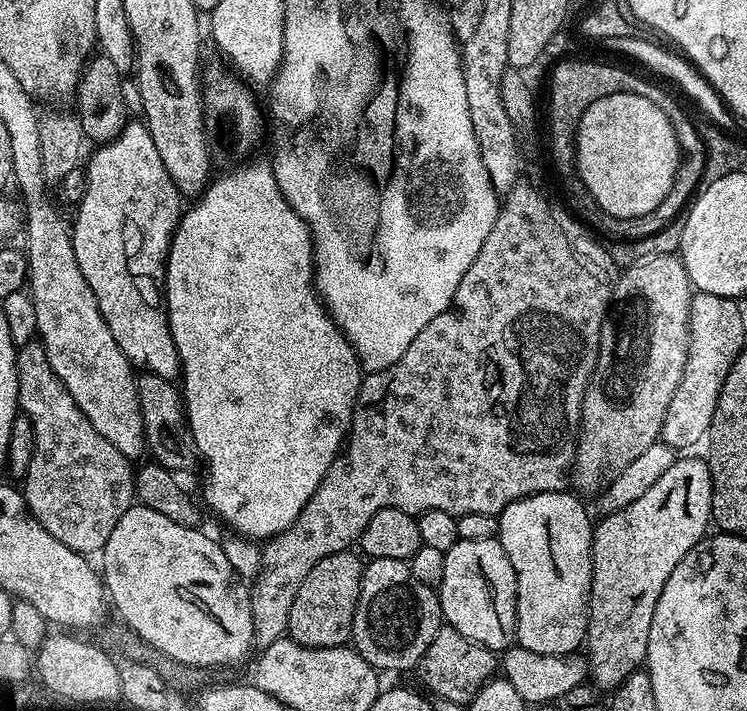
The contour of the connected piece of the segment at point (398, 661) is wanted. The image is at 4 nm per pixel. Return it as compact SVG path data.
M394 558L369 559L364 566L364 577L358 594L358 602L354 610L351 643L360 656L370 662L377 670L385 668L388 672L404 672L407 668L415 669L419 665L422 654L426 654L426 646L434 639L434 634L442 627L440 614L440 597L418 578L414 578L411 567L405 561Z

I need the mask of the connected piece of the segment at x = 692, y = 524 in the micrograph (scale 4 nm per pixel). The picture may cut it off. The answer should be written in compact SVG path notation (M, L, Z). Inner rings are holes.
M692 454L685 456L688 456L685 460L684 457L675 460L666 470L666 474L662 474L658 478L658 482L654 482L654 486L650 486L650 490L646 490L646 494L642 494L642 498L630 502L630 506L626 506L622 510L607 513L603 517L604 521L601 524L599 521L595 525L592 533L592 589L588 591L588 635L586 637L588 652L586 651L586 659L588 676L597 689L615 690L626 677L637 672L638 667L647 661L650 618L654 618L654 606L658 606L658 594L662 594L662 586L666 586L666 578L670 578L670 574L674 574L674 566L678 566L678 562L682 562L682 558L686 558L686 554L690 554L694 545L705 539L706 533L709 531L707 528L710 528L712 518L712 475L708 469L708 461L704 458L695 460Z

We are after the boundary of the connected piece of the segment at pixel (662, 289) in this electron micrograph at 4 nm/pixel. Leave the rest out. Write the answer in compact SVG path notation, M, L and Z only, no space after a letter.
M679 255L655 256L639 260L619 273L612 289L613 301L600 327L600 345L596 364L590 369L592 376L584 388L584 397L578 400L578 439L576 454L570 465L570 484L577 493L596 492L608 487L608 483L634 458L660 440L662 422L666 418L666 406L682 382L682 370L688 353L688 310L692 305L694 289L688 280L684 263Z

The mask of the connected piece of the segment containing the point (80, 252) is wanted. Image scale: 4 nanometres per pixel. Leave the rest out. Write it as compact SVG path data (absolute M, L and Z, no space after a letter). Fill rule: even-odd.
M129 122L125 124L120 135L115 136L113 140L108 141L106 144L99 145L95 150L97 152L92 157L90 157L91 155L87 157L85 194L78 202L77 208L80 209L76 212L76 221L73 222L72 220L70 224L74 255L77 258L78 267L82 270L82 275L86 282L90 284L90 290L94 292L94 298L97 299L98 310L101 312L102 318L106 320L114 340L132 364L133 369L143 370L145 373L153 376L161 376L167 380L175 381L181 375L180 359L178 358L178 350L174 346L174 338L170 334L168 313L162 295L161 281L164 279L164 269L168 262L168 248L172 244L172 236L176 232L176 226L182 215L180 191L174 186L170 174L166 174L166 165L162 162L162 157L158 155L158 149L154 146L154 138L150 138L150 130L142 122L136 122L136 124L135 122Z

